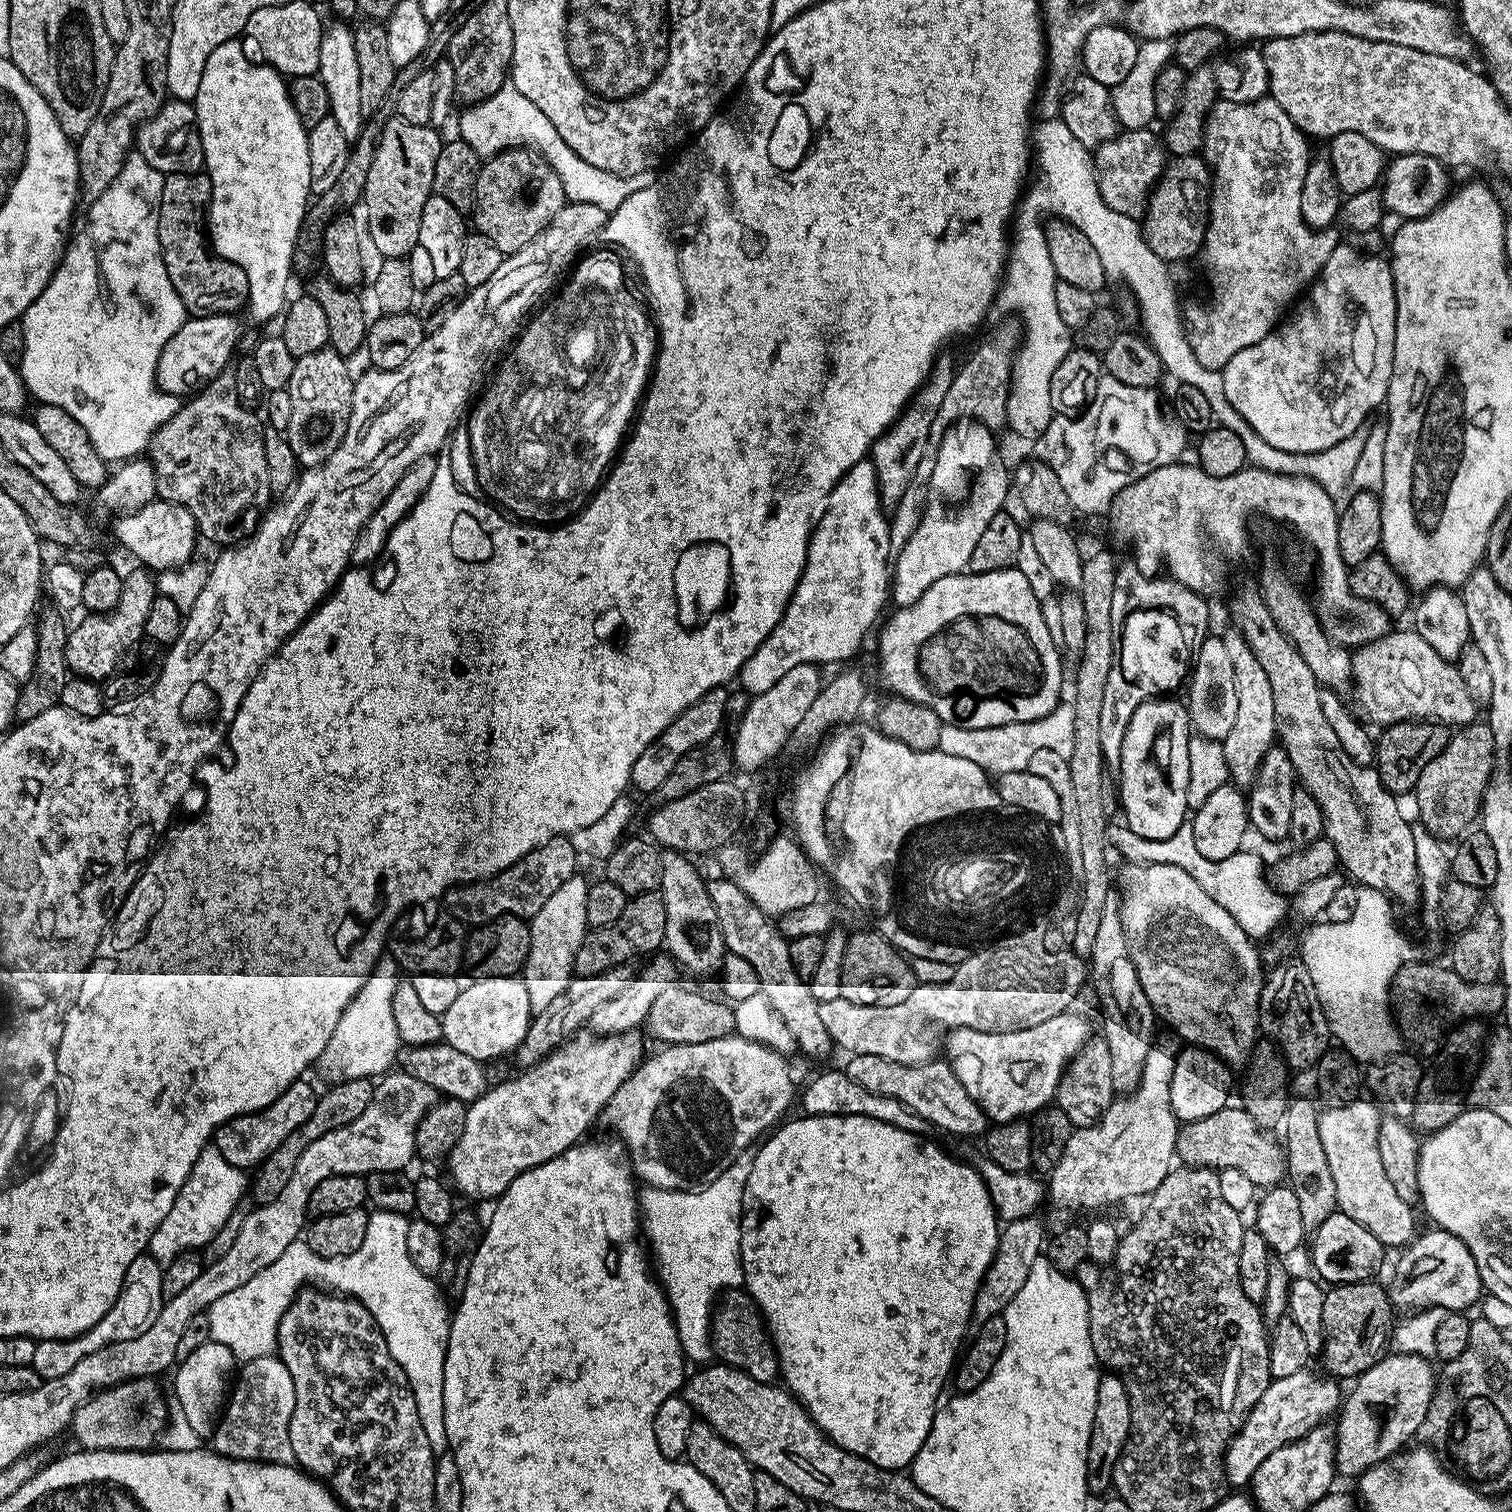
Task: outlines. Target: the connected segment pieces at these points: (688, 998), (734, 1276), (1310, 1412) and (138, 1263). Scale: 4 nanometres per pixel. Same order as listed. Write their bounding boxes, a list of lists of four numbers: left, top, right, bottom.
[[646,982,736,1045],[638,1151,752,1366],[1224,1370,1342,1485],[33,1254,166,1380]]

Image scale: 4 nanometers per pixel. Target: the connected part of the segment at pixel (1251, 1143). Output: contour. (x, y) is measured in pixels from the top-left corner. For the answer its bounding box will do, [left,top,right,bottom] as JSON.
[1176,1106,1287,1187]

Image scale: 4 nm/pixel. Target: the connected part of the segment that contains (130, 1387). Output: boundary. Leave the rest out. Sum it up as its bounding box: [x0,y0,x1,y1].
[70,1378,170,1452]

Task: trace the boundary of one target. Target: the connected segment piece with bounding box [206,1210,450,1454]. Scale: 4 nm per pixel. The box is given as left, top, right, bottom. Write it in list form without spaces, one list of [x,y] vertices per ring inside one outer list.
[[[373,1211],[368,1217],[366,1238],[362,1238],[362,1246],[358,1246],[358,1250],[354,1250],[354,1254],[346,1254],[342,1258],[322,1258],[318,1254],[314,1254],[314,1250],[310,1250],[307,1239],[301,1238],[296,1240],[290,1246],[286,1246],[286,1250],[282,1250],[282,1255],[279,1258],[274,1258],[274,1262],[270,1262],[270,1266],[266,1266],[266,1270],[258,1270],[258,1274],[254,1274],[254,1278],[250,1278],[250,1282],[242,1282],[242,1286],[238,1286],[238,1290],[230,1290],[230,1294],[222,1294],[222,1298],[218,1298],[212,1304],[209,1304],[206,1315],[210,1322],[211,1339],[217,1340],[219,1344],[230,1349],[236,1355],[237,1361],[247,1362],[254,1358],[273,1355],[277,1351],[278,1343],[276,1335],[278,1334],[280,1320],[286,1314],[288,1307],[292,1305],[292,1299],[296,1297],[297,1292],[301,1291],[305,1286],[319,1286],[321,1289],[331,1290],[333,1293],[343,1294],[353,1300],[360,1301],[360,1304],[366,1306],[376,1320],[376,1324],[380,1328],[380,1333],[386,1338],[386,1346],[390,1350],[394,1362],[398,1362],[398,1366],[402,1366],[402,1370],[406,1374],[408,1385],[414,1394],[414,1402],[418,1406],[418,1418],[422,1418],[422,1430],[426,1430],[426,1438],[430,1438],[432,1451],[437,1454],[444,1454],[450,1448],[448,1439],[446,1438],[446,1418],[444,1417],[444,1403],[442,1402],[444,1371],[446,1370],[446,1350],[448,1349],[450,1304],[444,1301],[444,1296],[440,1293],[439,1286],[436,1285],[437,1281],[433,1277],[422,1274],[422,1270],[418,1270],[418,1266],[414,1266],[414,1262],[410,1262],[410,1250],[406,1250],[406,1230],[408,1229],[408,1222],[409,1217],[398,1212]]]

